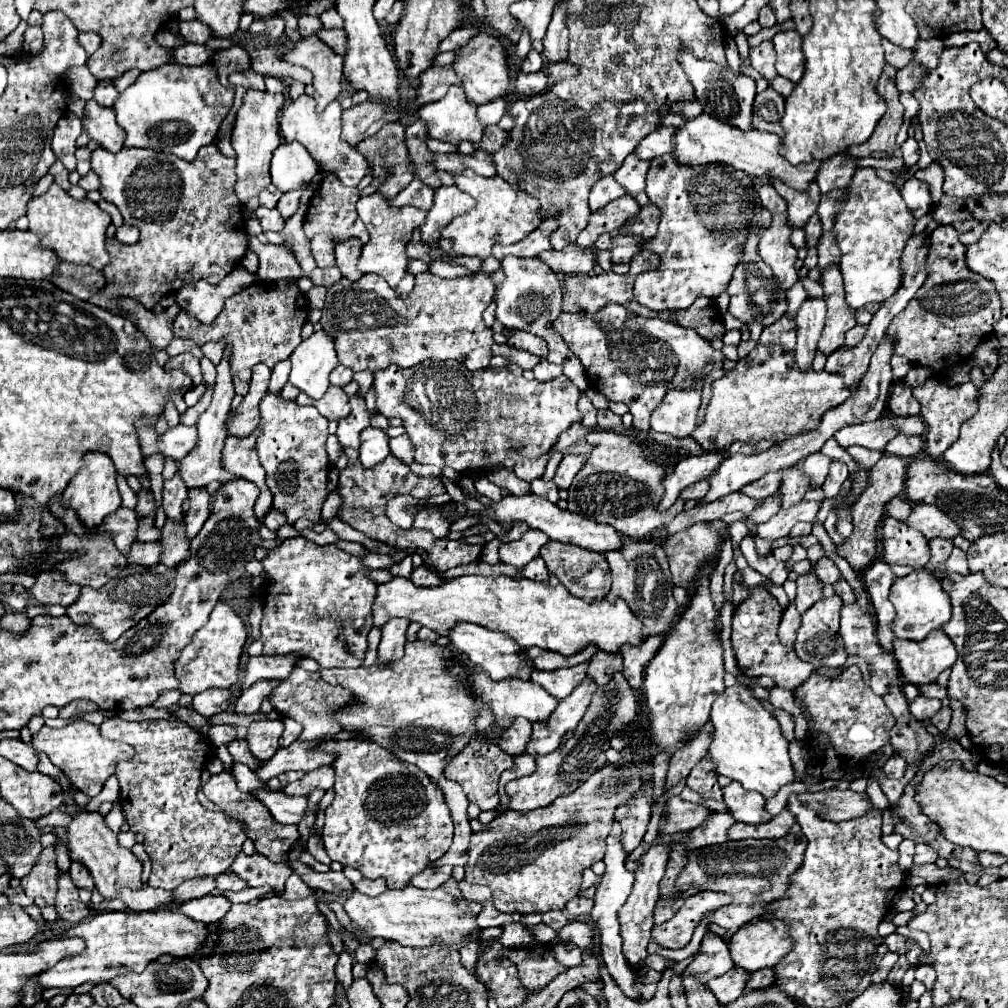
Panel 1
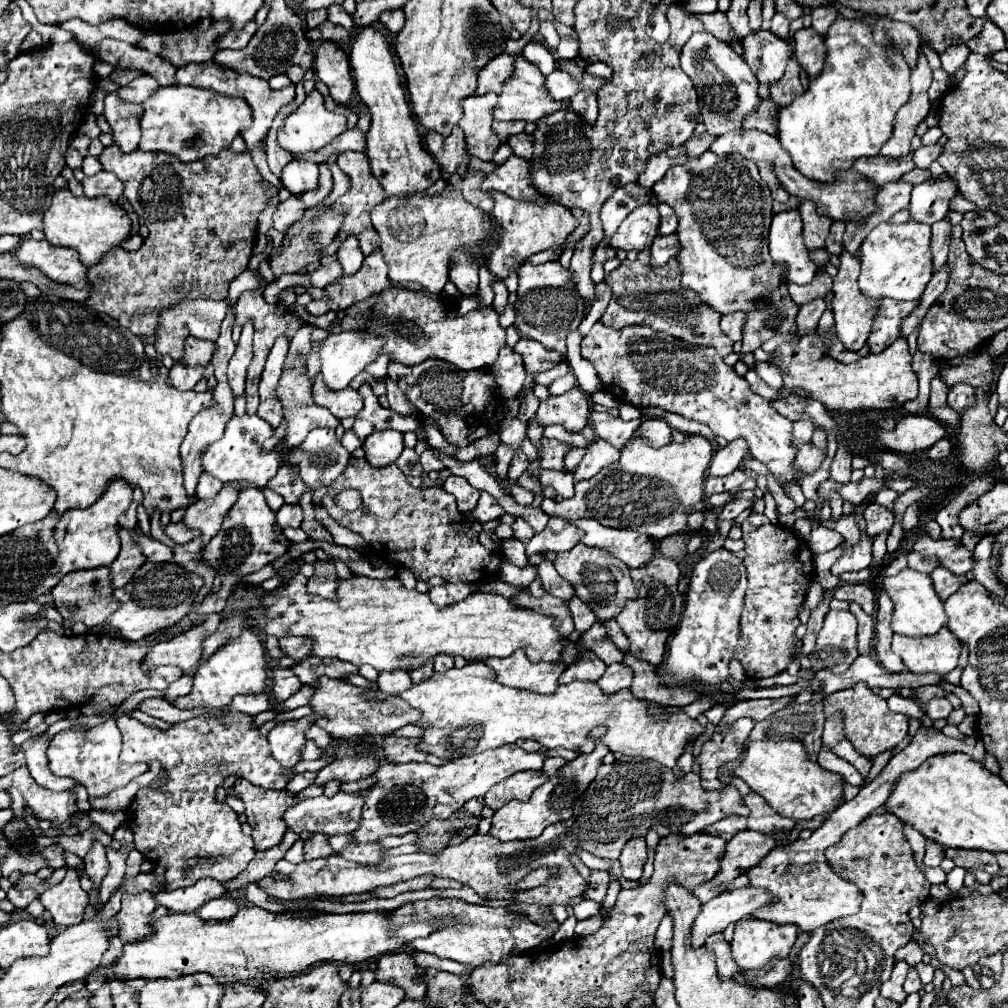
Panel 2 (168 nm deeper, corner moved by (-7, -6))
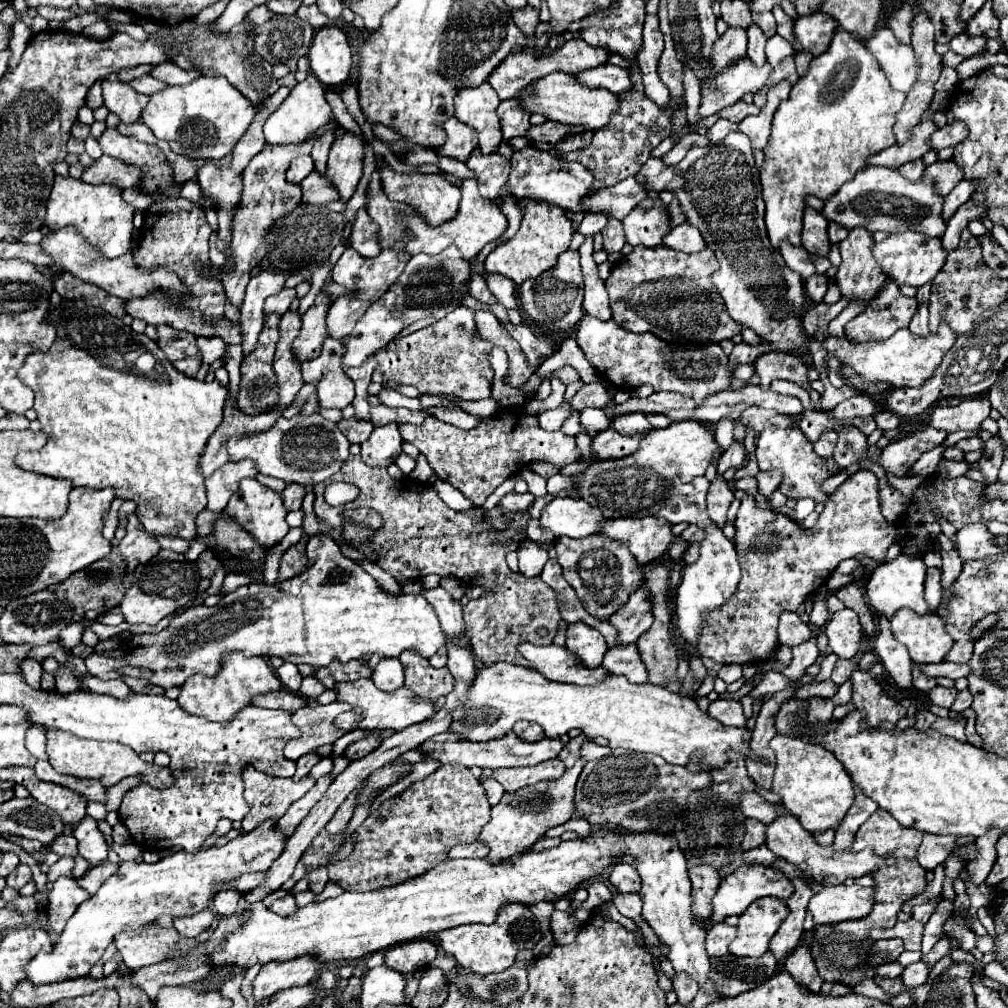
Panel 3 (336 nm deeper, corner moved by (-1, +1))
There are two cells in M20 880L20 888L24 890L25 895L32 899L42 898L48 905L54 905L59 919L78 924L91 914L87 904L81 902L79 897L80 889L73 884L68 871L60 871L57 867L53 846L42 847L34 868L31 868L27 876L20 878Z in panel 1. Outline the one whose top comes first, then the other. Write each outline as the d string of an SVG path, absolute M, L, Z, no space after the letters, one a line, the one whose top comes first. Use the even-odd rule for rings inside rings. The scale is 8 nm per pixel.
M53 846L42 847L39 859L27 876L20 878L22 888L29 898L42 898L48 905L55 905L59 875Z
M59 871L57 882L58 890L54 906L59 919L78 924L90 916L90 909L87 904L81 902L80 889L73 884L68 871Z

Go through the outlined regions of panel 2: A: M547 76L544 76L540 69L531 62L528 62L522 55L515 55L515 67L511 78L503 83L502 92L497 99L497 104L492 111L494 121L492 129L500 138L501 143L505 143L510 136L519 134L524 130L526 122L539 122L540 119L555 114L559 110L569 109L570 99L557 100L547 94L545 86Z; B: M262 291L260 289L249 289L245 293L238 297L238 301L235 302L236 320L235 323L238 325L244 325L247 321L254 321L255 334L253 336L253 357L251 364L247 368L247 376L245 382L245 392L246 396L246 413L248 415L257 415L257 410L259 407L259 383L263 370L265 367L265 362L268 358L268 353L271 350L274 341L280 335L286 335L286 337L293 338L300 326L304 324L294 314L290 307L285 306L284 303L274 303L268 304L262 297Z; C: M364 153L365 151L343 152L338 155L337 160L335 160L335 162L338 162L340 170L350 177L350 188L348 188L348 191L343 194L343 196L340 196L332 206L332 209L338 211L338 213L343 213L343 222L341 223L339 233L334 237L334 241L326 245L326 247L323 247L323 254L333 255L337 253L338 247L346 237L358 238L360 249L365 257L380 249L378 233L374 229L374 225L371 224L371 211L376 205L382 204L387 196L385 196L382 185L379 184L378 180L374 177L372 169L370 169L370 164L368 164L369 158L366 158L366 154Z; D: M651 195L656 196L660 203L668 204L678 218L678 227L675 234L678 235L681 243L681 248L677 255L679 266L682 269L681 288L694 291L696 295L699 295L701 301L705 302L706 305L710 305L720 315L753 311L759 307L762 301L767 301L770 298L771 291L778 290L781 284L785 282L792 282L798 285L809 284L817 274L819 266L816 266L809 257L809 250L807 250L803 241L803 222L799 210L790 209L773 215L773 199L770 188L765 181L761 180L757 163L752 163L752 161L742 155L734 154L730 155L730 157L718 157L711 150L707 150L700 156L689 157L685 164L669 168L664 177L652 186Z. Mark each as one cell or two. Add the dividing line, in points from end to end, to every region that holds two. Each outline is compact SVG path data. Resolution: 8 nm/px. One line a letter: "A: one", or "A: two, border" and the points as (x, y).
A: two, border (495, 119), (521, 119), (525, 122)
B: one
C: one
D: two, border (773, 215), (766, 240), (769, 255), (785, 267), (783, 276), (786, 281)

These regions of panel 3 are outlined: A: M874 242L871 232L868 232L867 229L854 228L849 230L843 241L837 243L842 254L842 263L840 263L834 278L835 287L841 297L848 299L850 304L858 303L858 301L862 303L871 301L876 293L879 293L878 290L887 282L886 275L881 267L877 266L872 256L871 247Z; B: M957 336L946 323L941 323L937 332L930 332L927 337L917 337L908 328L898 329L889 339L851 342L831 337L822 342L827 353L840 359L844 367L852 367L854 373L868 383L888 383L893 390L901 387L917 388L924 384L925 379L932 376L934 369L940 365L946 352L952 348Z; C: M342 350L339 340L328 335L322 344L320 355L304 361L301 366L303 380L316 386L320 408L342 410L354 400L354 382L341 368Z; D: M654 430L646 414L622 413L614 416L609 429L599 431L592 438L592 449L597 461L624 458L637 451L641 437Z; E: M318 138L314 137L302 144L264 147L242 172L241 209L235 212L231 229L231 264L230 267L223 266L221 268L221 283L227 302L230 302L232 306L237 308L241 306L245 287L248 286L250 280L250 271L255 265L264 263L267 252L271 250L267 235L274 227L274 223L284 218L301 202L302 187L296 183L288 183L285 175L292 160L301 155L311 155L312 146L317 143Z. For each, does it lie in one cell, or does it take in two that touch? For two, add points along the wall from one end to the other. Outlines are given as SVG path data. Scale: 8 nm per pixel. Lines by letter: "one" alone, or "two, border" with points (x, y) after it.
A: one
B: one
C: one
D: two, border (610, 426), (624, 435), (632, 436), (638, 433), (643, 435)
E: one

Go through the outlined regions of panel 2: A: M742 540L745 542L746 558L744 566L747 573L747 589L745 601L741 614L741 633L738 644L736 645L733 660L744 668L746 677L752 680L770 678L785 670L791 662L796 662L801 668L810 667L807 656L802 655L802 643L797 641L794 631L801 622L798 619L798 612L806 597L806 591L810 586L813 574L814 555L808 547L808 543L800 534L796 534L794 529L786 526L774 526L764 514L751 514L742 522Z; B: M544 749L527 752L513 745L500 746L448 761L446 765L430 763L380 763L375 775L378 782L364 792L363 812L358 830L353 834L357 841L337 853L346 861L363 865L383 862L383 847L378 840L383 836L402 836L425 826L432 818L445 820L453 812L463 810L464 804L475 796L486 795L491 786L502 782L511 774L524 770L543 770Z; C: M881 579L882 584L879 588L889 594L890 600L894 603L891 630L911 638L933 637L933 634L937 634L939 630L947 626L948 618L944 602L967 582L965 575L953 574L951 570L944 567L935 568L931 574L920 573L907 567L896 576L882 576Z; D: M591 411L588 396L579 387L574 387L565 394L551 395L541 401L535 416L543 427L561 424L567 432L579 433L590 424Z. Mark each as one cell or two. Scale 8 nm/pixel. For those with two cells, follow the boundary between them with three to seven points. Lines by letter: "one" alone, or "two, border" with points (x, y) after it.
A: one
B: one
C: two, border (929, 574), (933, 590), (944, 601)
D: one

